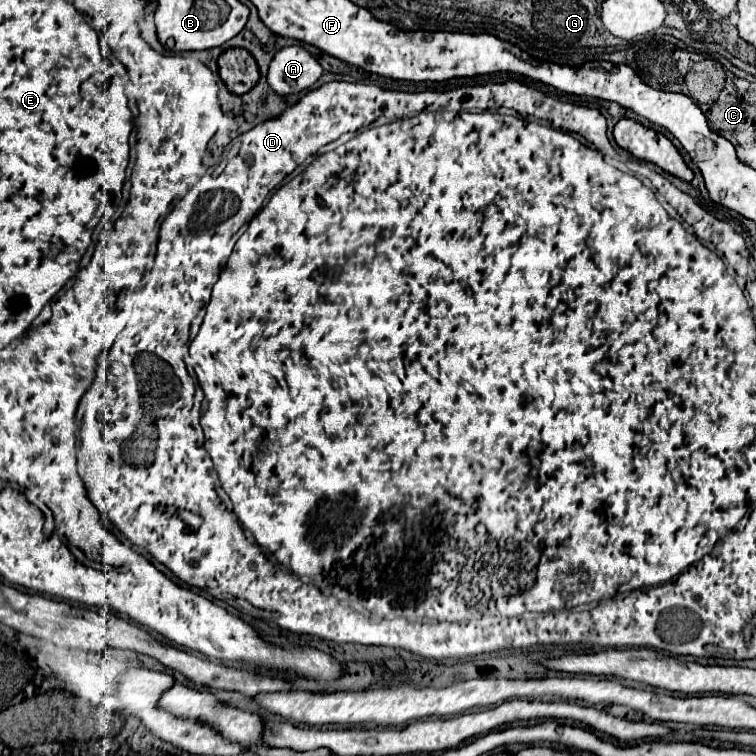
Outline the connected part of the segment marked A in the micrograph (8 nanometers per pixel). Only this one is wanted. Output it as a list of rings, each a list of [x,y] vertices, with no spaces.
[[[285,46],[273,56],[267,82],[277,94],[287,96],[293,92],[309,90],[321,74],[323,68],[311,52],[301,46]]]

